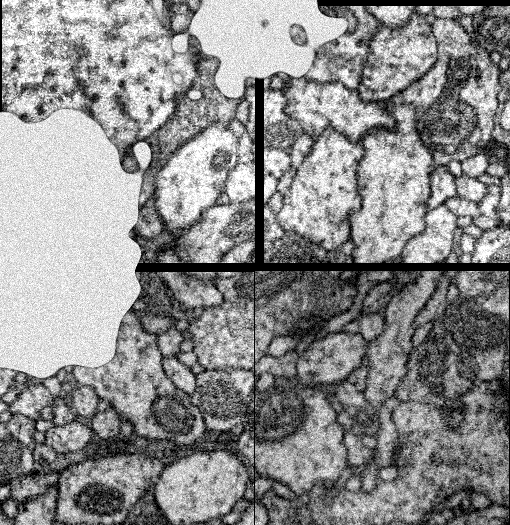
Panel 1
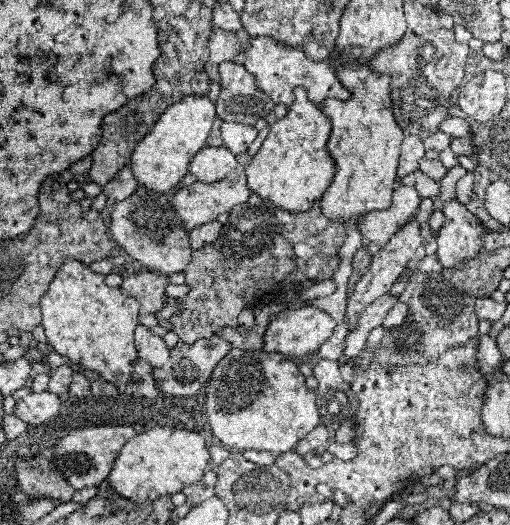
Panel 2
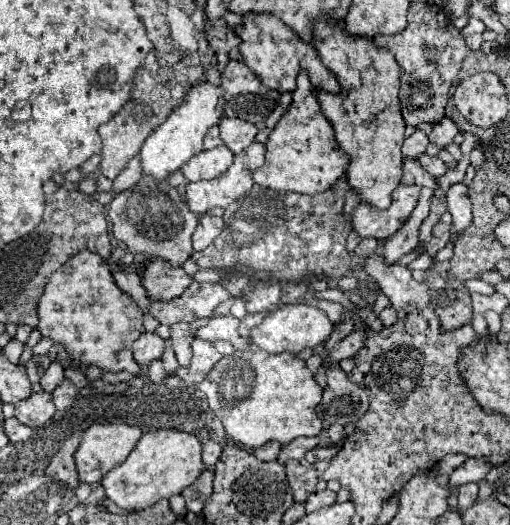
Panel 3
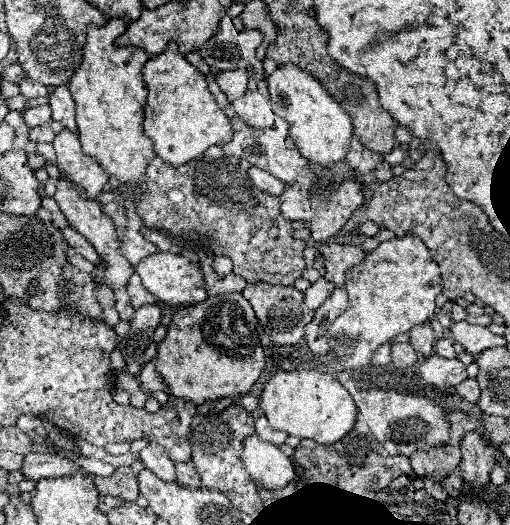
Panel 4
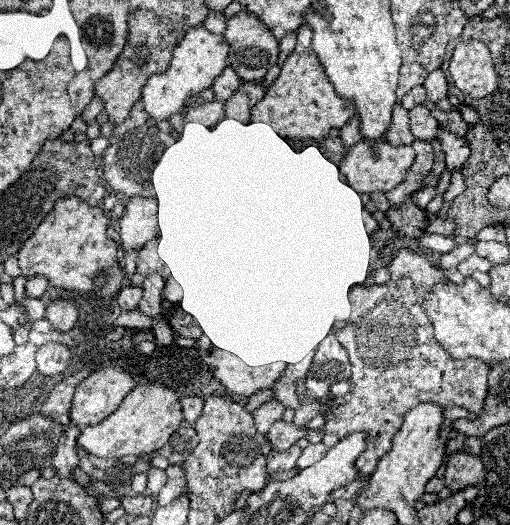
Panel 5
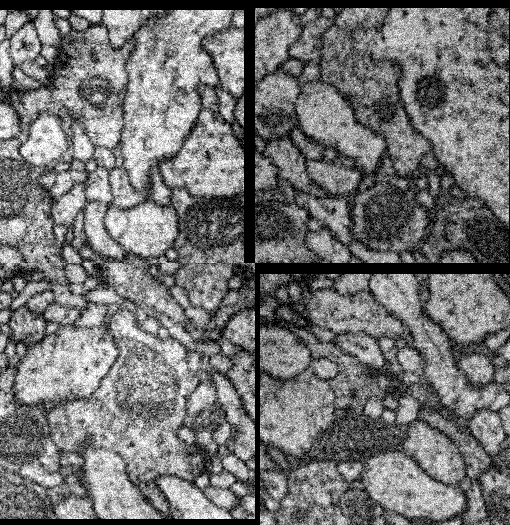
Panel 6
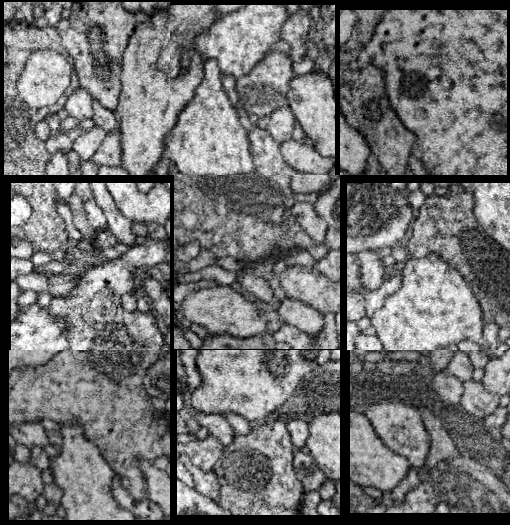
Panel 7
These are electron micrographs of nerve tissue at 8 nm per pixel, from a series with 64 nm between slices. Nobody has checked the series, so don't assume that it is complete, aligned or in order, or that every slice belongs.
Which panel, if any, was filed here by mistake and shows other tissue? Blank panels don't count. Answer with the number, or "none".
none

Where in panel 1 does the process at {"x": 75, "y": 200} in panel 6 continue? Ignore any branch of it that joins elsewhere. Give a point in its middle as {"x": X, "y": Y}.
{"x": 501, "y": 258}

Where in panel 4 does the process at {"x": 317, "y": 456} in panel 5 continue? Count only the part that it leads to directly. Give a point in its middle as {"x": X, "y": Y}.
{"x": 153, "y": 457}

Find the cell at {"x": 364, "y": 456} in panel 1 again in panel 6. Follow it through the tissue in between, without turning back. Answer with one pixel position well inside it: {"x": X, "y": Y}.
{"x": 275, "y": 484}

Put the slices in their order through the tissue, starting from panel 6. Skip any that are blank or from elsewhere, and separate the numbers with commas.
6, 5, 7, 3, 2, 4, 1

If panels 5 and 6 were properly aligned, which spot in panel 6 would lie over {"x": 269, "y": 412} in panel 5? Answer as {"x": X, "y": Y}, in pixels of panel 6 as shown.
{"x": 271, "y": 476}

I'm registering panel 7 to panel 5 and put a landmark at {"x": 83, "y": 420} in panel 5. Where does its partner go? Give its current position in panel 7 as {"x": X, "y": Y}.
{"x": 408, "y": 452}

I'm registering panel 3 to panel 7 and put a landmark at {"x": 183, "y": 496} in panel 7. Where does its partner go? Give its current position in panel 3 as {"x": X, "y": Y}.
{"x": 321, "y": 523}

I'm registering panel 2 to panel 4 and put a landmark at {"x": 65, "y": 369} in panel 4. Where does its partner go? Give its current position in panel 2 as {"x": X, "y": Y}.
{"x": 405, "y": 424}

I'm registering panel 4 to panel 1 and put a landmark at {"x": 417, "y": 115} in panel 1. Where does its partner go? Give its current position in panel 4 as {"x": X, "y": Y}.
{"x": 87, "y": 40}

